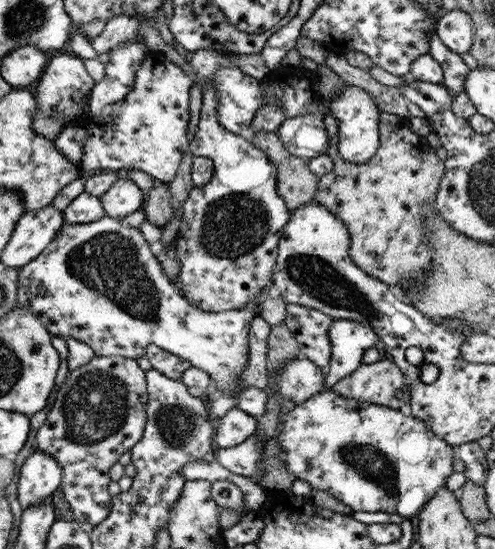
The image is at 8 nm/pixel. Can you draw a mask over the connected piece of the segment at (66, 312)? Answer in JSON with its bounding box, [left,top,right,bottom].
[17,216,261,393]

